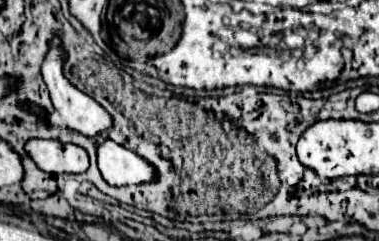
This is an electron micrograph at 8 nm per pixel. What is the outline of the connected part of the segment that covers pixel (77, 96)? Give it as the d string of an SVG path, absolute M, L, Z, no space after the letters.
M54 35L54 39L50 41L50 49L44 57L44 63L42 63L42 77L48 85L48 91L50 91L50 99L52 99L52 105L56 109L56 115L58 115L58 121L60 125L68 127L68 129L74 129L86 137L96 137L96 135L104 135L112 129L114 125L114 119L112 115L100 105L96 103L90 95L82 93L80 89L76 89L64 75L64 63L68 59L68 53L64 49L64 43L62 43L62 37L60 35Z

